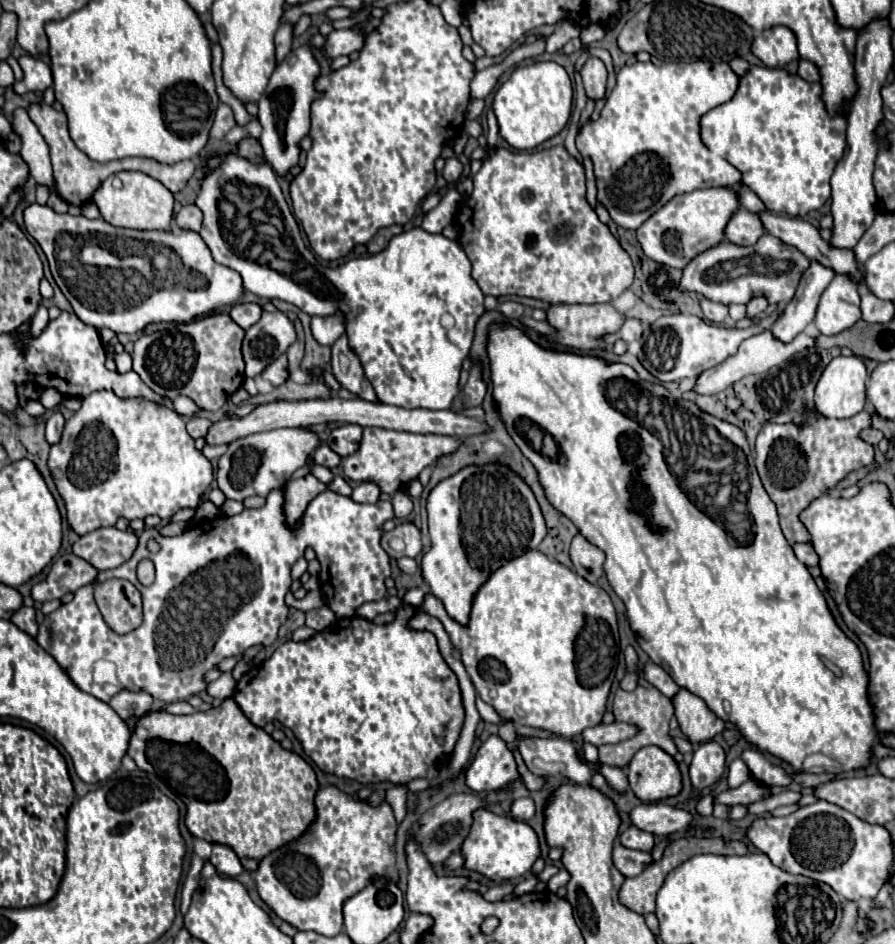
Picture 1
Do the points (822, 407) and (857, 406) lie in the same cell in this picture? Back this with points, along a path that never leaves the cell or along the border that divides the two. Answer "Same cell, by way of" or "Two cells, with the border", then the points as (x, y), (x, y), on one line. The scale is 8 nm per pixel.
Same cell, by way of (847, 410)

